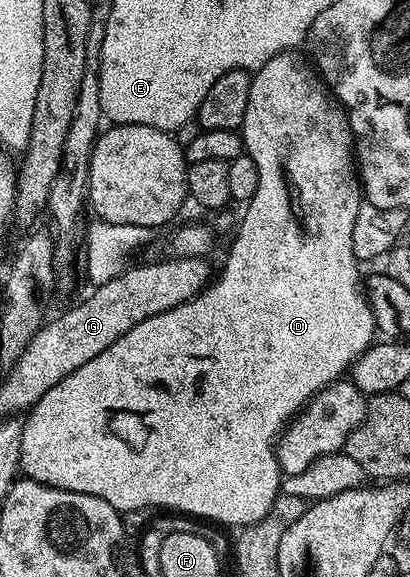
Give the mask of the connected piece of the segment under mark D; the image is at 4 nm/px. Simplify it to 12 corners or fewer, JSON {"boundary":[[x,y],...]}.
{"boundary":[[251,75],[222,269],[29,409],[25,479],[269,514],[376,340],[350,121]]}

